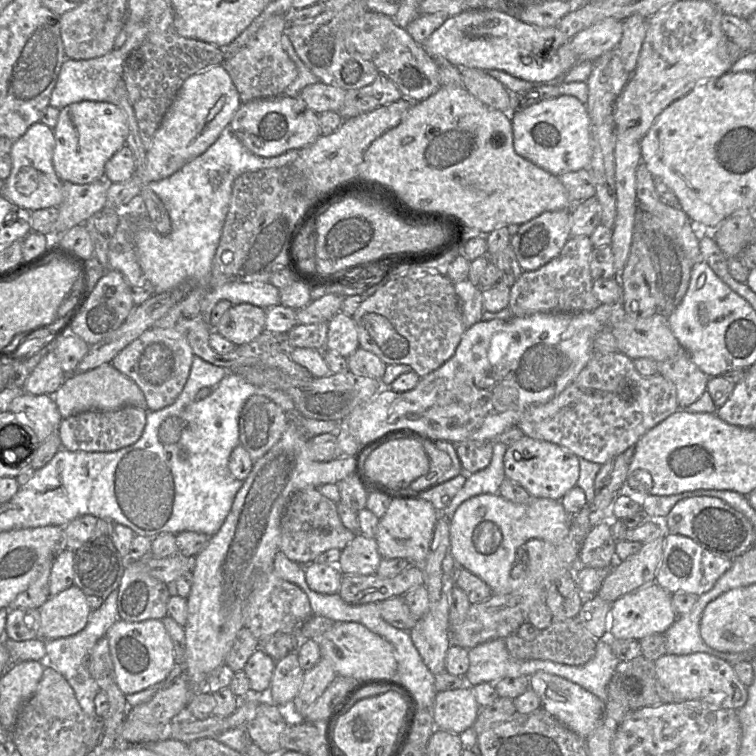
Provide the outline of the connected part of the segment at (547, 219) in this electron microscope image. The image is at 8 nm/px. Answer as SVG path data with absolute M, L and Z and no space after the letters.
M571 211L543 212L522 224L510 239L524 271L535 271L557 257L571 237Z

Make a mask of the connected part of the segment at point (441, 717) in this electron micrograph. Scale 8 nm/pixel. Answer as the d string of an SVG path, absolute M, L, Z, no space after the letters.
M472 688L437 692L432 707L434 726L467 738L480 709Z

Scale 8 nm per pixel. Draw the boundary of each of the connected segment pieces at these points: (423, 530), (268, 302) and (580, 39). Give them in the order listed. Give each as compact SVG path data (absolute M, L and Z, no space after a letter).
M393 498L385 514L380 518L375 537L379 554L383 559L402 558L411 565L422 565L429 553L434 528L440 513L424 499Z
M232 282L212 287L201 303L201 313L206 324L210 325L211 311L221 300L227 300L232 305L248 303L267 309L280 305L280 294L279 289L268 282Z
M604 18L571 38L571 48L578 61L596 61L605 52L614 50L623 35L623 21Z

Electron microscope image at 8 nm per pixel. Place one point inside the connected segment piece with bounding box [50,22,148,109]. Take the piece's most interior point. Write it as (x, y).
(95, 79)

